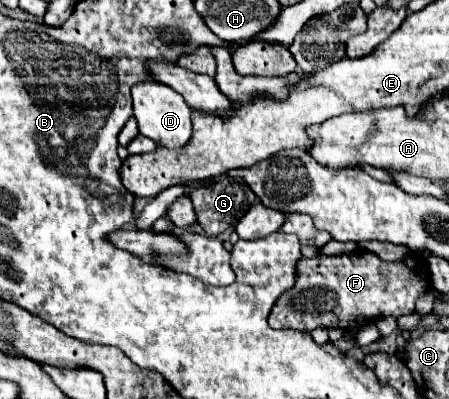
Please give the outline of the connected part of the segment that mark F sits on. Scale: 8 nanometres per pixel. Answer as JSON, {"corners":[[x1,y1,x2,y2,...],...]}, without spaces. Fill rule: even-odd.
{"corners":[[358,249,336,257,300,259,294,287,278,297,268,323,274,329,296,329,302,333,310,333,316,327,352,331,380,317,414,313,418,297,430,289,430,279,420,255,412,253,408,257,404,261,384,261,376,253]]}

